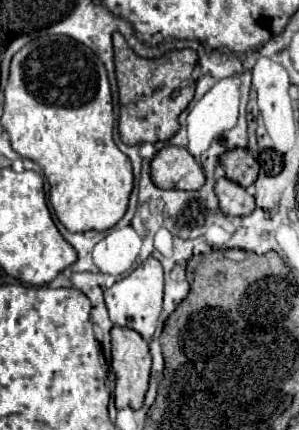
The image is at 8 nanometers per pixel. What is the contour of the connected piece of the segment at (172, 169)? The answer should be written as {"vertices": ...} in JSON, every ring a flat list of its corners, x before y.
{"vertices":[[162,147,152,159,152,179,162,189,196,191,204,185,202,165,184,147]]}

